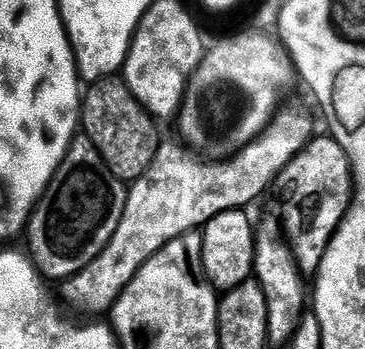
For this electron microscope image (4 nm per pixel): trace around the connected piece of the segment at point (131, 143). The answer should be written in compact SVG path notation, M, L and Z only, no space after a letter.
M109 78L91 85L82 96L82 128L102 154L106 166L119 180L131 182L146 174L154 162L162 137L156 129L157 121L134 98L128 85L116 78Z

